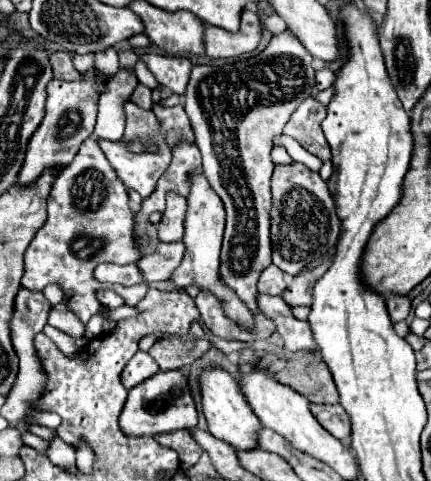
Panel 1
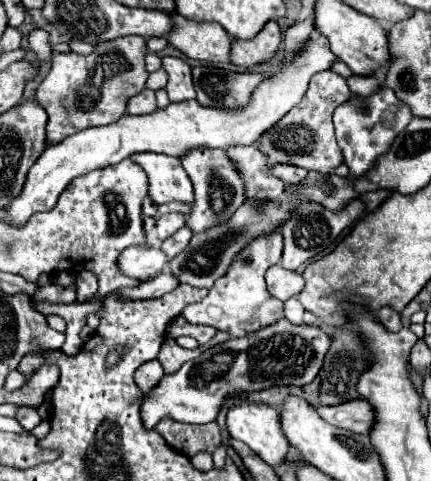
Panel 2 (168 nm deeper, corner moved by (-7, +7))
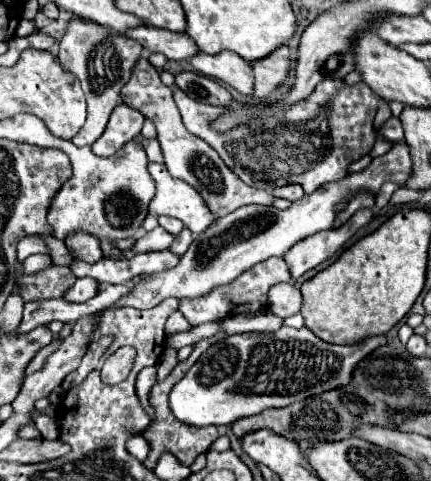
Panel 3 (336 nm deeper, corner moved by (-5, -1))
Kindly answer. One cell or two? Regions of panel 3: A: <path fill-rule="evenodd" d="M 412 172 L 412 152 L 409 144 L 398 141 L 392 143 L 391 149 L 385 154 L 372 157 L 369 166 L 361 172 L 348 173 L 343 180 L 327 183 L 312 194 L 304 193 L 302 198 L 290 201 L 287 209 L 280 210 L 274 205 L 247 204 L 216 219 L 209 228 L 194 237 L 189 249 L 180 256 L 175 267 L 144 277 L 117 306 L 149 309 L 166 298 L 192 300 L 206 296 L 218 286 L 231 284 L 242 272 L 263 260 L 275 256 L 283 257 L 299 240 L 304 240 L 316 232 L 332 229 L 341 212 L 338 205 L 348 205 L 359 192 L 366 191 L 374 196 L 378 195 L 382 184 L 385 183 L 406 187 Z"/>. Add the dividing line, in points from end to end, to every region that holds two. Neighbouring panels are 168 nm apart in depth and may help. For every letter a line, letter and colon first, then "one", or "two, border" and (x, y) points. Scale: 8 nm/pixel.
A: one

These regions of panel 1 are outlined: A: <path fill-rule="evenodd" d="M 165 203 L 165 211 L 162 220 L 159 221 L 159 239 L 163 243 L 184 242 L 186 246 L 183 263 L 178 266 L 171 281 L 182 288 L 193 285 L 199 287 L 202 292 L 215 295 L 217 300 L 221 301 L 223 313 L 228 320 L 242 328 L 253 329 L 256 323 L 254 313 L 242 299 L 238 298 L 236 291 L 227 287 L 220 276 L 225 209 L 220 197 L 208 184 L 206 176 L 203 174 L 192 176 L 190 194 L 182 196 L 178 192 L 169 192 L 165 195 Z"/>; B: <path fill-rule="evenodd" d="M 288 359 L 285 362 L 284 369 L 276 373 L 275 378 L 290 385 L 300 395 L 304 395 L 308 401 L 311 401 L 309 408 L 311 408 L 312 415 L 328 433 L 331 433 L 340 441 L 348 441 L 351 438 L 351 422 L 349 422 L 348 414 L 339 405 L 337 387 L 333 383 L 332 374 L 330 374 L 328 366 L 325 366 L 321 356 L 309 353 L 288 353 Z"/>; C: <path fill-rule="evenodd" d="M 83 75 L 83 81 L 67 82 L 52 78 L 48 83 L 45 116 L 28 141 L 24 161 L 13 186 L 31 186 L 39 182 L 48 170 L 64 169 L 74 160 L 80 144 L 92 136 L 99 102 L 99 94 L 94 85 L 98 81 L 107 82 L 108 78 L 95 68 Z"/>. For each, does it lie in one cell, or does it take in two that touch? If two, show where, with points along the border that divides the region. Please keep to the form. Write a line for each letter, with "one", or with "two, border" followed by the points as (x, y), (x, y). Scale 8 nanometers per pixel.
A: two, border (187, 196), (184, 219), (183, 241)
B: two, border (311, 403), (325, 403), (338, 404)
C: one

